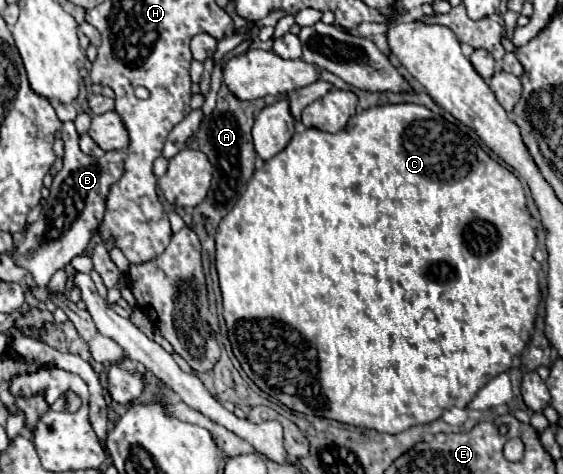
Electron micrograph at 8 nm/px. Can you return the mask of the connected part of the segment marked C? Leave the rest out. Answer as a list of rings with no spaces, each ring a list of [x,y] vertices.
[[[386,104],[386,106],[376,106],[376,108],[368,108],[360,114],[354,114],[348,120],[348,126],[336,134],[328,134],[316,128],[306,128],[304,132],[296,132],[290,140],[290,144],[278,152],[272,160],[268,160],[260,170],[254,172],[254,176],[250,178],[246,192],[240,196],[238,204],[228,212],[228,216],[220,222],[218,226],[218,234],[216,234],[216,270],[220,276],[220,290],[222,290],[222,302],[224,302],[224,320],[228,326],[228,340],[232,344],[234,356],[240,360],[244,372],[248,374],[248,378],[266,394],[270,394],[272,398],[280,400],[284,406],[288,406],[294,412],[302,412],[308,416],[324,416],[324,418],[332,418],[344,424],[352,424],[352,426],[360,426],[360,428],[372,428],[378,432],[388,432],[388,434],[398,434],[404,432],[412,426],[418,424],[430,424],[434,420],[438,420],[442,416],[444,410],[448,408],[466,408],[470,404],[470,400],[476,396],[476,392],[494,376],[506,372],[512,368],[512,362],[516,356],[522,354],[524,346],[530,340],[530,332],[534,328],[534,320],[536,320],[536,308],[540,302],[540,288],[538,288],[538,272],[540,272],[540,262],[534,260],[534,250],[536,250],[536,234],[532,228],[532,216],[526,208],[526,194],[522,188],[522,182],[516,178],[516,174],[512,174],[508,168],[504,168],[502,164],[498,164],[496,160],[492,160],[482,148],[480,144],[470,138],[466,132],[462,132],[456,124],[450,124],[448,120],[444,120],[440,114],[434,114],[432,110],[428,110],[426,106],[418,106],[418,104]]]

